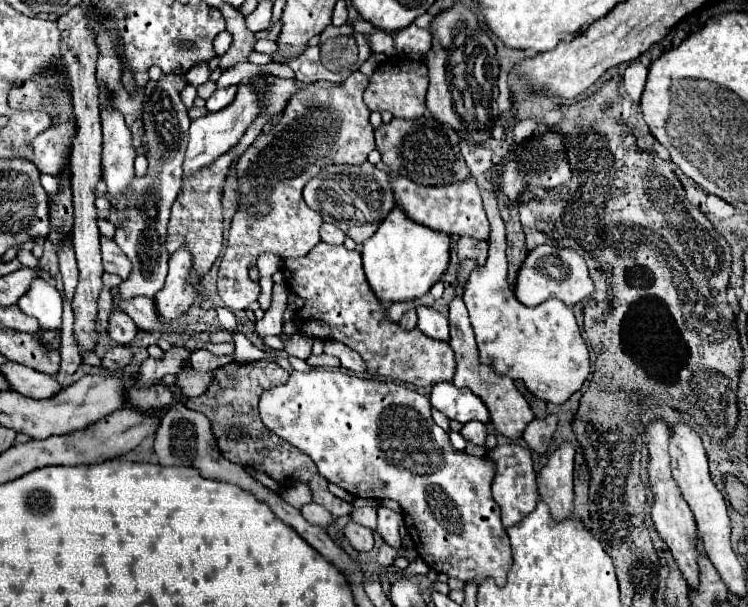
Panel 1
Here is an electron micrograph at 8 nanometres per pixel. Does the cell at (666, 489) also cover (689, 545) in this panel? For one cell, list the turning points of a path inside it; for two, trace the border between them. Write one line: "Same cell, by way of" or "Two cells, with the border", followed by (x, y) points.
Same cell, by way of (673, 519)

